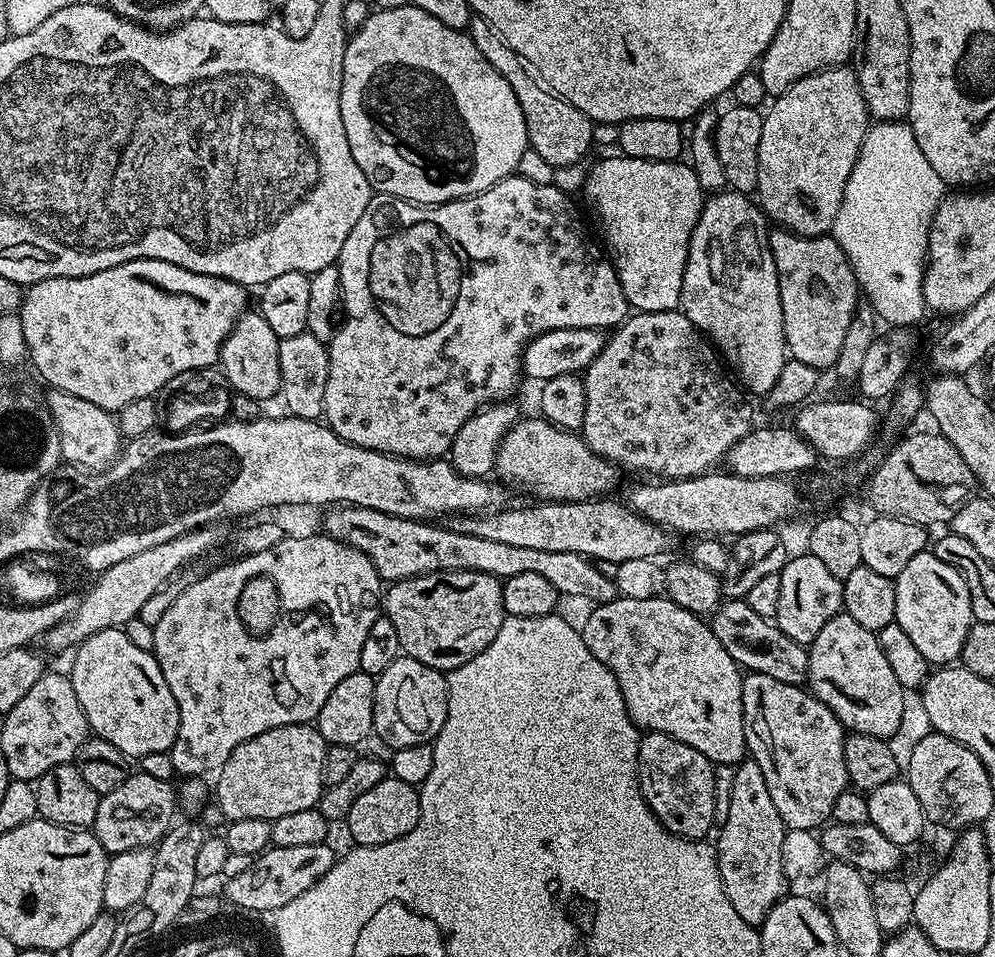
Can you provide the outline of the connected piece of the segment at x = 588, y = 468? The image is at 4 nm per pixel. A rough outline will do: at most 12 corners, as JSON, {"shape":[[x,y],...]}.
{"shape":[[517,420],[495,475],[537,501],[590,500],[617,465],[583,435]]}

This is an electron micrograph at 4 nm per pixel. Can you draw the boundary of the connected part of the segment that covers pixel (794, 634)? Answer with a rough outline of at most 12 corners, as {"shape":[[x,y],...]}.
{"shape":[[811,554],[780,572],[774,622],[811,646],[841,615],[844,582]]}

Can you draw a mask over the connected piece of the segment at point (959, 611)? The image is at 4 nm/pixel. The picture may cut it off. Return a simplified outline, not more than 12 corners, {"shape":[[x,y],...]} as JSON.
{"shape":[[930,550],[896,582],[895,624],[932,666],[960,660],[970,590]]}

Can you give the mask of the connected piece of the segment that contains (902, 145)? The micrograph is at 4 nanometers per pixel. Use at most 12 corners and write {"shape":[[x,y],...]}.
{"shape":[[876,122],[830,234],[883,323],[926,313],[945,195],[907,122]]}

